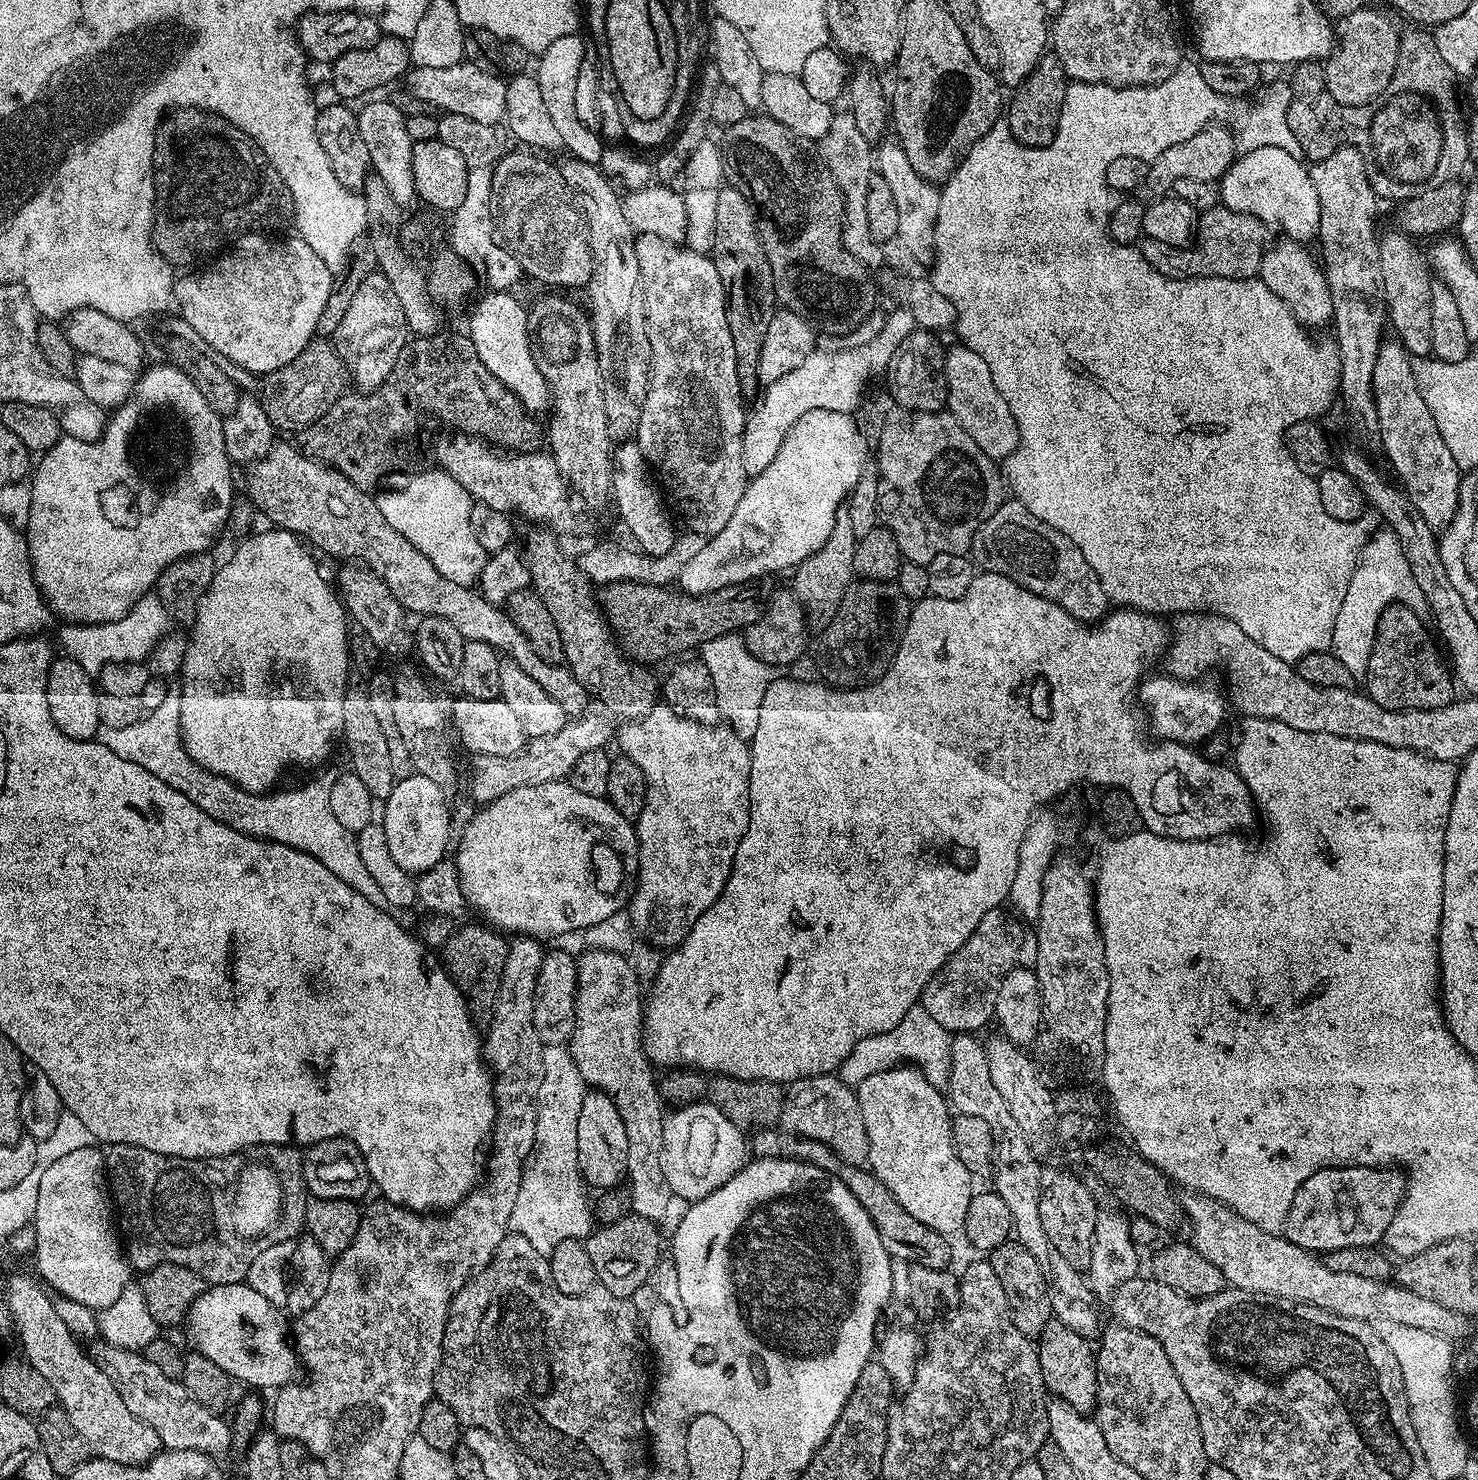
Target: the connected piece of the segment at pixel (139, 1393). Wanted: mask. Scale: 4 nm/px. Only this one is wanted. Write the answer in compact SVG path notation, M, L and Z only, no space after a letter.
M104 1346L104 1349L100 1352L100 1356L98 1355L98 1363L101 1370L106 1374L106 1378L110 1378L110 1382L114 1382L114 1390L118 1390L118 1394L122 1394L122 1402L126 1402L130 1414L142 1418L142 1422L146 1422L151 1426L154 1434L158 1434L161 1445L165 1449L173 1452L177 1452L178 1450L198 1450L216 1458L219 1457L219 1452L224 1452L231 1446L234 1432L230 1427L229 1421L227 1424L223 1420L225 1418L223 1415L214 1413L206 1406L202 1406L202 1402L198 1402L194 1398L194 1394L190 1394L190 1390L183 1382L162 1374L162 1370L158 1370L158 1366L154 1366L140 1352L131 1352L125 1348L116 1348L113 1346Z

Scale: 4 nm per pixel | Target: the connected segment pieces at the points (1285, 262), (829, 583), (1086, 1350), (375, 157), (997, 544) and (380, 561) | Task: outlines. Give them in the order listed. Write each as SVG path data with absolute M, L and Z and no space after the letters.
M1281 239L1281 244L1273 243L1265 251L1258 278L1294 314L1294 318L1305 329L1320 328L1333 323L1334 306L1332 305L1331 290L1328 288L1327 280L1321 265L1317 263L1315 257L1307 252L1303 243Z
M840 511L836 515L834 528L830 536L818 550L814 550L801 564L796 565L791 573L790 587L804 605L805 613L809 617L824 616L831 618L836 613L836 607L844 597L844 591L854 580L854 550L858 537L850 530L850 518L847 511Z
M1053 1319L1040 1332L1038 1337L1038 1362L1041 1363L1041 1374L1047 1391L1055 1399L1068 1404L1074 1410L1085 1414L1096 1407L1098 1394L1098 1374L1094 1348L1085 1337L1074 1334L1070 1326Z
M380 98L369 99L367 101L369 104L364 109L359 109L358 130L362 130L362 142L366 142L371 171L380 176L382 182L386 182L386 190L390 190L394 202L398 202L402 206L408 206L411 200L415 201L417 199L416 187L414 186L414 170L412 169L412 146L414 142L410 138L410 134L406 134L405 117L398 112L398 106L394 106L391 99L388 98L384 98L384 100L376 99Z
M1006 502L986 523L980 526L976 536L972 539L970 556L983 571L997 572L1018 582L1020 588L1030 590L1062 606L1062 610L1066 610L1066 614L1070 614L1076 620L1095 622L1104 619L1109 611L1108 595L1102 590L1094 570L1090 570L1086 558L1082 558L1078 546L1074 546L1074 542L1070 542L1066 534L1054 530L1054 526L1042 522L1042 518L1034 518L1034 514L1030 514L1030 510L1026 510L1026 506L1018 502Z
M273 443L268 455L251 465L249 472L252 473L248 476L246 495L254 502L257 513L272 523L269 525L296 533L313 549L321 548L326 555L337 556L337 561L363 564L386 582L405 613L446 618L446 622L454 622L465 641L486 642L511 663L522 666L562 706L565 717L575 718L589 711L588 691L572 671L563 663L550 664L542 659L503 607L486 601L475 587L450 582L446 574L438 574L434 562L382 518L382 510L378 510L376 496L371 491L358 487L337 468L311 460L295 443Z

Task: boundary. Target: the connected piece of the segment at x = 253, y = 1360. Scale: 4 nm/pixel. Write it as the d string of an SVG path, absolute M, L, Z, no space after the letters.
M247 1282L214 1284L205 1287L204 1293L193 1302L188 1311L186 1329L196 1343L195 1351L222 1366L233 1381L241 1380L252 1388L279 1390L293 1383L292 1371L298 1368L290 1328L284 1325L284 1320L285 1313L266 1302L266 1298Z

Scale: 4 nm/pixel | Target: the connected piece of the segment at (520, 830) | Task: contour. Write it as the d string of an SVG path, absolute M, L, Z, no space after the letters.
M567 779L554 782L542 782L534 786L518 786L496 800L489 800L472 816L472 821L464 828L460 836L460 845L454 848L454 863L458 870L458 878L462 886L462 894L468 899L469 909L481 912L483 923L496 929L501 934L516 932L517 937L531 936L533 940L547 942L551 936L564 936L567 932L583 933L585 928L594 926L594 922L602 922L610 918L610 914L623 912L626 908L625 893L633 887L636 867L638 866L638 838L633 821L628 820L607 798L594 794L582 794Z

